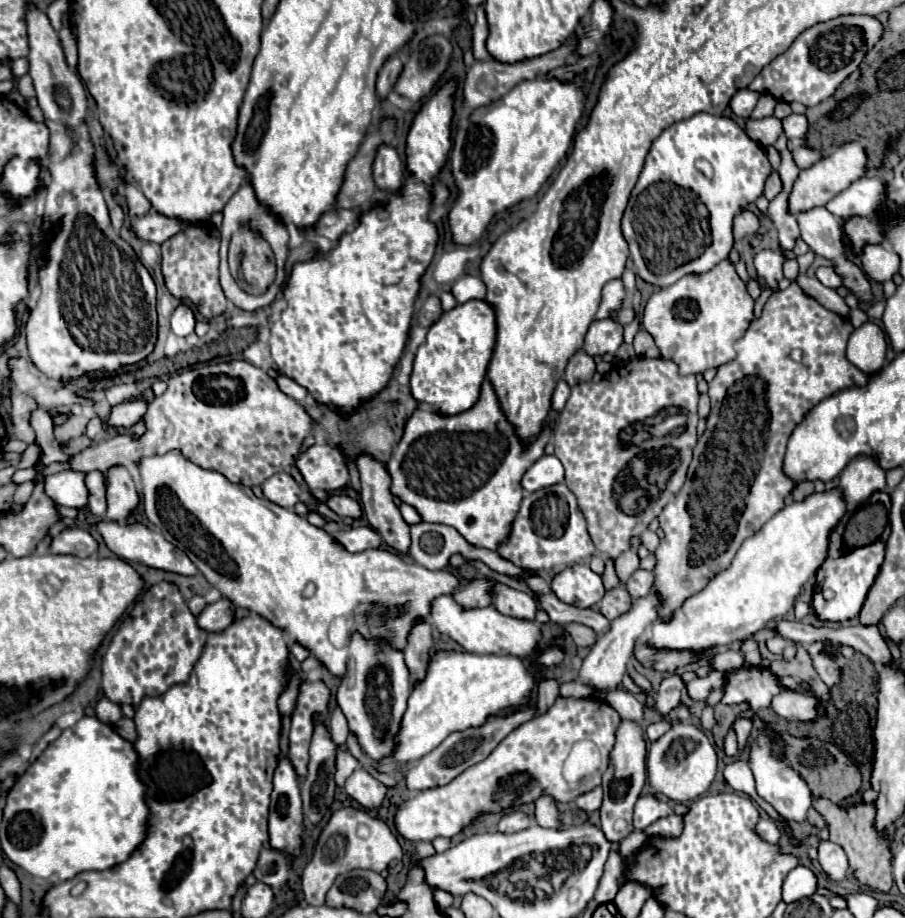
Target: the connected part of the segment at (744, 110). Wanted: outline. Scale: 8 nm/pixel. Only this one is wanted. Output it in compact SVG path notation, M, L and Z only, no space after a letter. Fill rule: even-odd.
M742 89L742 91L738 91L738 93L732 97L730 109L734 111L734 115L748 119L750 113L752 113L752 109L756 107L758 97L760 97L760 95L754 93L754 91L750 91L750 89Z

